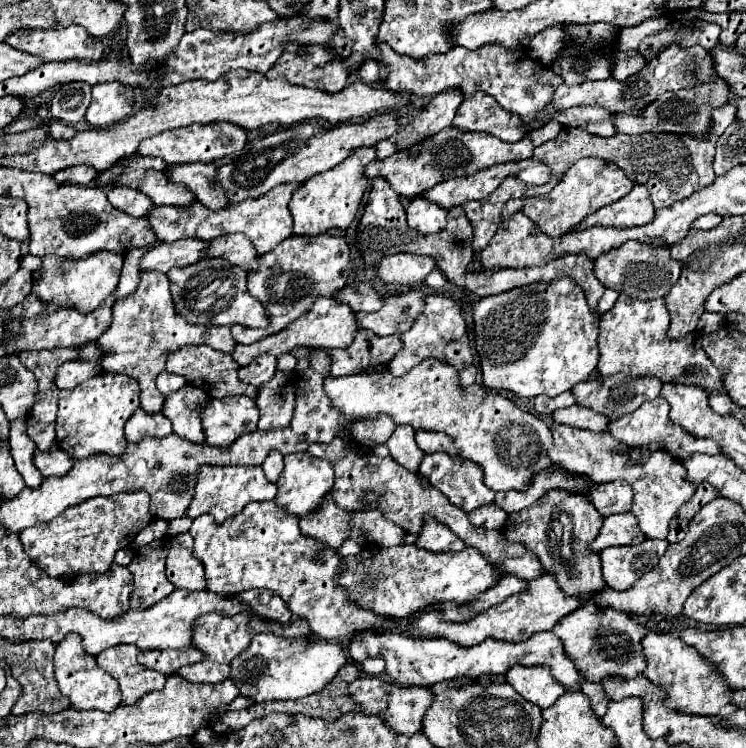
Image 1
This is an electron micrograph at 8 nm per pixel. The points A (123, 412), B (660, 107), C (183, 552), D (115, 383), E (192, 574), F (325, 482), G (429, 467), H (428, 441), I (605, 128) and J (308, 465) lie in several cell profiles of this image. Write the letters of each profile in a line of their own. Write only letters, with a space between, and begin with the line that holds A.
A D
B
C E
F J
G
H
I

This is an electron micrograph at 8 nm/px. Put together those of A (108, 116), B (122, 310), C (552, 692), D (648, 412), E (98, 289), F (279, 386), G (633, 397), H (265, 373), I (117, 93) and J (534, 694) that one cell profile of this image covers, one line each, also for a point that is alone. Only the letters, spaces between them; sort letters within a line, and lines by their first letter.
A I
B
C J
D
E
F
G
H

